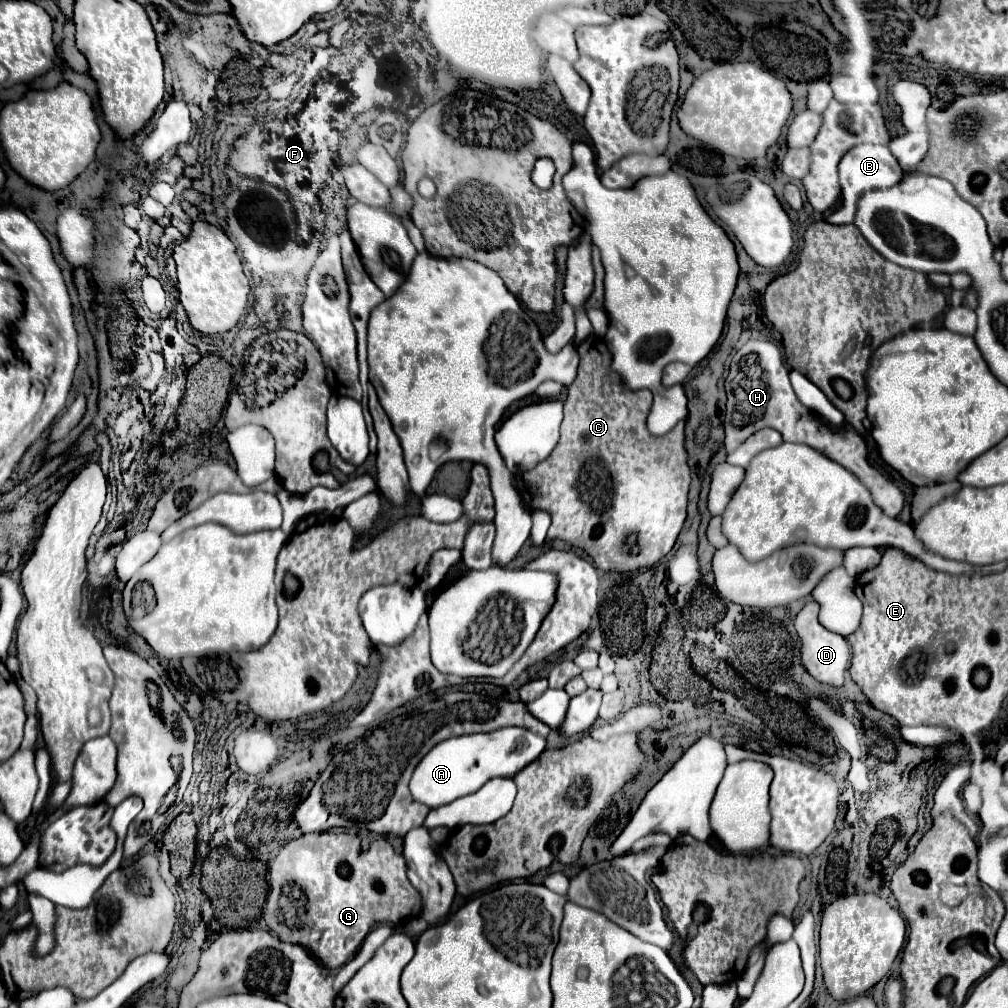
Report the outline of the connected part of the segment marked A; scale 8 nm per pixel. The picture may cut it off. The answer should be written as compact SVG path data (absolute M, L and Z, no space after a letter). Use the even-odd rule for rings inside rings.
M505 727L491 733L473 733L451 737L437 743L417 765L411 775L411 797L429 809L447 805L459 797L465 797L483 787L493 777L513 777L531 761L535 761L545 749L545 737L537 737L521 727Z

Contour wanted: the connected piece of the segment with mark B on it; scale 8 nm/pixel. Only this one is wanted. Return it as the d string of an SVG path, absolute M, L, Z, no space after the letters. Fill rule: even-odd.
M857 145L845 153L839 163L839 183L843 191L843 209L835 210L826 221L834 225L853 223L853 213L857 205L857 197L869 189L893 187L897 181L903 179L903 169L899 167L897 159L889 153L885 145Z

